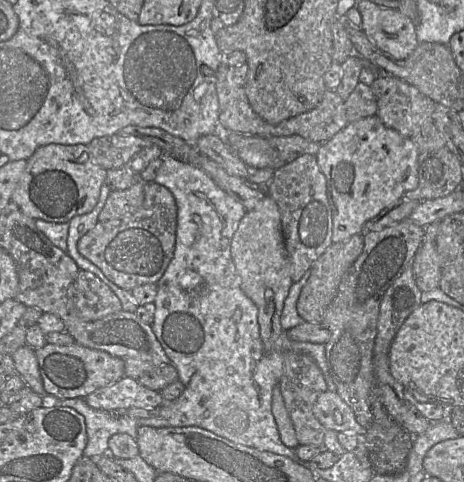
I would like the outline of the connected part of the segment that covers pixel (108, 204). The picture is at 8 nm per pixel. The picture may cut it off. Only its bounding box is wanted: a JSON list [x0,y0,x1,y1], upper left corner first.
[98,180,144,221]

